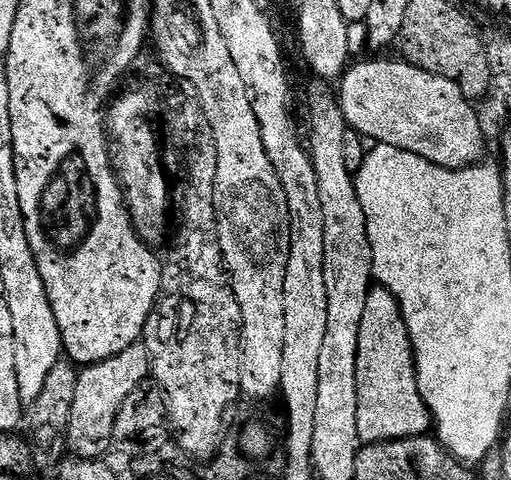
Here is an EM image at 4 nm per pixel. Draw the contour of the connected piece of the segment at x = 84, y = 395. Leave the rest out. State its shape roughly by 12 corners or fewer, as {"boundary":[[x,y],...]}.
{"boundary":[[142,343],[80,369],[69,450],[113,448],[118,411],[149,380]]}

